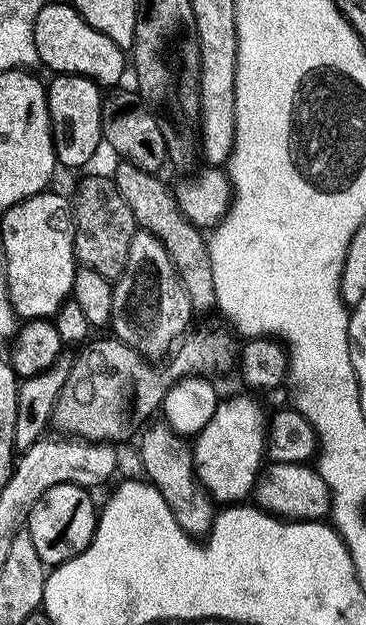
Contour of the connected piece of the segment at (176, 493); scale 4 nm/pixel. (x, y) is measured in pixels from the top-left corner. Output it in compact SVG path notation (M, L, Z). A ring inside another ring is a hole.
M165 423L162 424L155 428L147 427L140 436L145 479L156 490L160 490L164 502L168 502L176 522L180 522L185 533L195 538L205 537L217 519L215 501L198 480L198 472L194 468L194 450L187 437L175 432Z

